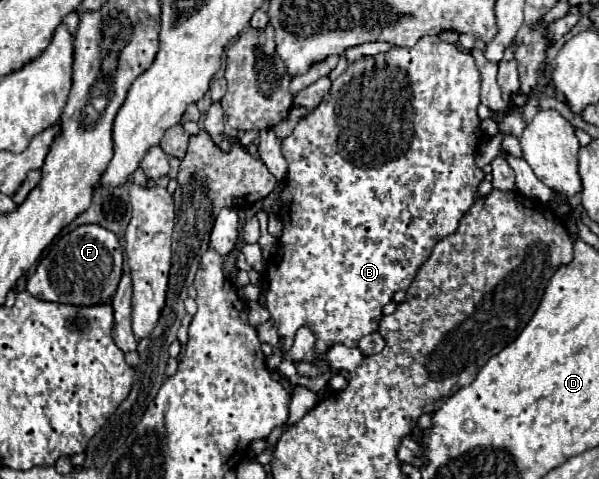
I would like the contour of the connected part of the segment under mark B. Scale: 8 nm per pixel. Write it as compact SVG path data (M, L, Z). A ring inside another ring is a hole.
M422 37L414 47L392 47L386 53L374 57L374 77L364 87L364 73L356 75L354 83L346 87L346 73L332 81L330 93L322 99L322 103L306 117L298 121L292 135L282 139L282 155L288 163L288 175L284 179L284 189L280 193L280 219L282 219L282 235L276 257L266 267L268 291L266 291L266 309L278 329L278 345L280 351L290 351L294 343L294 335L300 327L308 327L314 337L316 353L328 351L328 347L340 343L346 347L356 347L358 341L378 331L378 323L382 315L382 307L392 301L392 295L400 289L406 289L420 265L432 253L432 247L446 235L454 233L462 215L472 207L478 199L478 185L484 179L482 169L474 163L474 153L478 149L482 131L476 109L480 105L480 73L476 69L474 57L468 51L458 49L456 45L440 41L440 37Z

